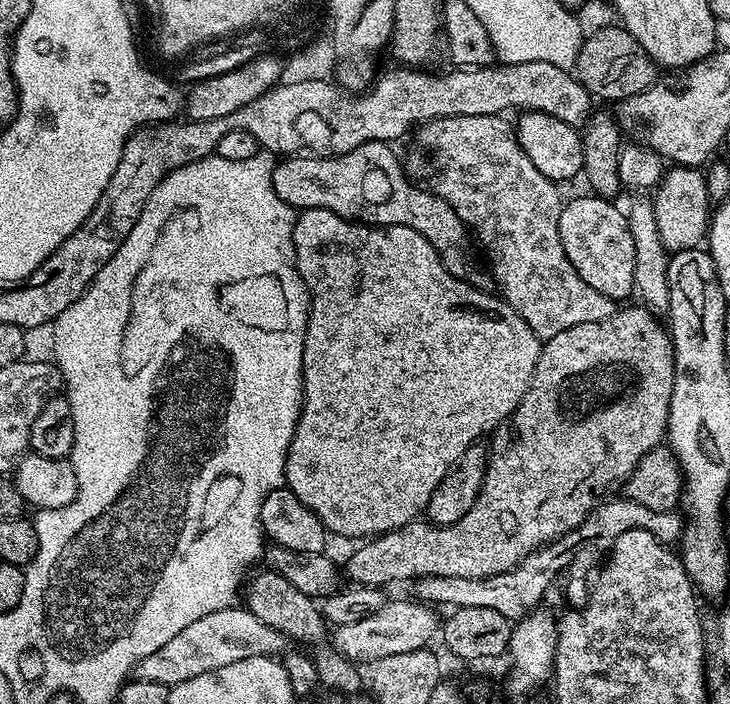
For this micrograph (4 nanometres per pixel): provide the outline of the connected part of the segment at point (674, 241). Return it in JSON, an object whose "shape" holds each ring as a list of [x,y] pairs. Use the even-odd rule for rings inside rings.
{"shape":[[[672,166],[660,178],[654,189],[654,218],[658,222],[658,234],[665,248],[672,254],[688,254],[705,243],[710,223],[710,201],[708,198],[708,178],[700,168]]]}

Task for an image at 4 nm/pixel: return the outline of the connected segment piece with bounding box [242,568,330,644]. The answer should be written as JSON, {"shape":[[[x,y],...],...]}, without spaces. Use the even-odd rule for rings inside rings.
{"shape":[[[264,568],[261,570],[263,571],[256,576],[254,574],[242,589],[243,607],[247,608],[250,614],[254,614],[254,618],[258,618],[258,622],[266,622],[266,626],[278,630],[289,641],[297,640],[300,644],[320,644],[327,636],[329,639],[330,628],[320,613],[320,604],[313,597],[302,594],[302,590],[297,590],[286,578],[272,569]]]}

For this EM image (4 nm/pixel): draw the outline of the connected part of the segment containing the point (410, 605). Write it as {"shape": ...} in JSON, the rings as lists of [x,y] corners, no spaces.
{"shape":[[[389,599],[377,610],[370,614],[370,618],[362,618],[362,622],[350,622],[350,626],[336,628],[334,632],[334,646],[348,660],[361,662],[369,660],[375,662],[382,658],[390,658],[390,654],[406,654],[410,650],[428,648],[432,635],[438,632],[437,609],[415,599]]]}

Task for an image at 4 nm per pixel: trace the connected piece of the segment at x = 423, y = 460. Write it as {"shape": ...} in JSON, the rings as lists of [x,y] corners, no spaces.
{"shape":[[[305,208],[294,222],[292,241],[296,269],[308,291],[308,325],[302,350],[304,405],[300,408],[294,438],[290,442],[284,482],[291,492],[298,494],[298,502],[306,505],[331,535],[333,532],[336,536],[375,538],[417,519],[427,509],[430,494],[438,490],[442,478],[446,478],[449,470],[460,463],[464,451],[495,432],[518,406],[518,402],[522,402],[522,394],[526,394],[530,378],[538,366],[542,341],[499,295],[491,296],[491,291],[476,288],[450,274],[434,246],[430,246],[430,242],[426,242],[418,230],[405,224],[369,226],[342,218],[330,210]]]}

